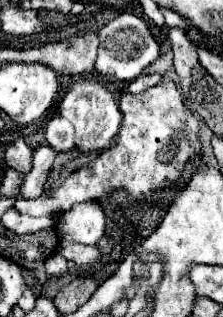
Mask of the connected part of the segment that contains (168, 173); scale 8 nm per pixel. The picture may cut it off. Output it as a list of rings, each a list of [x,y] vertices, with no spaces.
[[[164,78],[162,82],[140,94],[122,94],[120,112],[122,124],[116,144],[100,152],[90,164],[72,172],[52,196],[42,196],[40,200],[28,202],[30,214],[46,216],[66,212],[76,202],[98,200],[114,188],[124,188],[134,198],[148,190],[166,188],[180,178],[182,168],[190,160],[190,156],[202,150],[198,142],[198,118],[192,116],[190,110],[184,106],[182,94],[176,82],[170,78]]]

